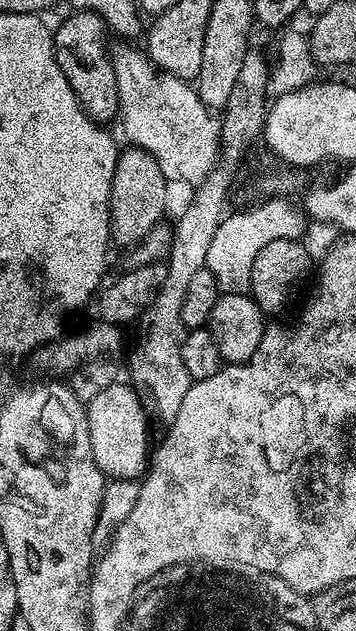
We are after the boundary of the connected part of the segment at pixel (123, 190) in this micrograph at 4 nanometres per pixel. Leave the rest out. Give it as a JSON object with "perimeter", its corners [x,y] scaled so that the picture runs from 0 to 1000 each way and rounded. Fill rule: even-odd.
{"perimeter":[[[416,241],[388,246],[340,244],[326,255],[303,309],[306,361],[317,384],[376,391],[416,374],[419,366],[452,352],[472,312],[472,285],[441,255]]]}

